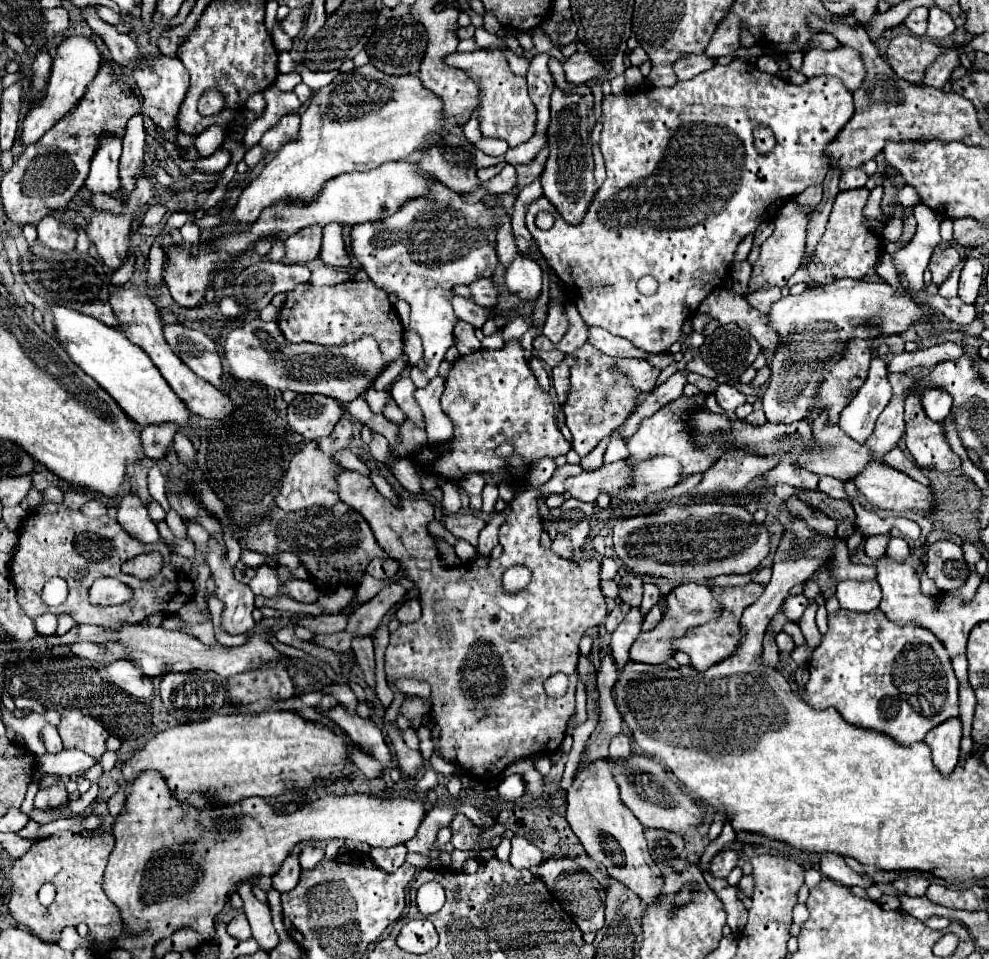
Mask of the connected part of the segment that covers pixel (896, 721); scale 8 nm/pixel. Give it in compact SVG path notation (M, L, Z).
M878 608L872 612L838 610L828 614L828 632L814 650L808 672L810 680L806 684L806 702L810 708L824 710L834 706L848 724L864 730L876 730L900 746L920 742L928 730L936 728L944 720L958 718L958 680L942 642L920 626L892 624Z

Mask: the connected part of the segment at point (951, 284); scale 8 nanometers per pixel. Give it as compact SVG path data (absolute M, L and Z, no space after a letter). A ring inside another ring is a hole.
M960 248L960 252L964 252L964 256L960 256L960 262L954 266L954 270L950 272L950 276L948 276L948 278L944 280L944 284L940 286L940 290L938 290L940 296L952 298L952 296L958 294L958 276L960 276L960 272L962 272L962 266L964 266L964 262L966 262L966 254L968 254L970 250L972 250L972 248Z

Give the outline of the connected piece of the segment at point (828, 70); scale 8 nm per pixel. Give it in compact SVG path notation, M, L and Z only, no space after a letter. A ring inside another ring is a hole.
M842 46L836 50L822 50L822 48L810 48L804 54L804 62L802 62L802 74L806 78L816 78L816 76L834 76L838 78L850 92L854 92L862 80L864 80L864 72L862 72L864 64L860 58L860 52Z

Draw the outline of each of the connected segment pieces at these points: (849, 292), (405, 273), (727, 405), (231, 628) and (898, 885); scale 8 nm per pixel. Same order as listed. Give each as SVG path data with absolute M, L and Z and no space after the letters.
M842 278L828 288L808 288L800 296L782 296L770 308L768 328L778 334L780 346L770 356L770 380L760 398L766 420L790 424L806 418L814 404L818 386L824 380L826 364L836 364L858 326L872 326L884 336L900 334L910 324L928 316L926 308L916 306L908 294L896 296L886 282L870 284L864 280Z
M434 184L432 194L428 198L418 198L406 202L396 214L378 220L378 222L364 222L352 226L352 250L362 268L368 272L370 280L386 292L394 292L398 298L406 300L412 308L410 322L404 326L406 332L416 332L422 338L424 350L424 368L420 372L426 378L434 378L438 374L438 366L446 354L446 350L454 344L454 326L458 322L456 314L452 312L450 290L454 284L470 284L482 276L492 276L498 256L496 256L496 216L490 208L482 202L466 204L460 200L456 192L446 188L444 184Z
M718 384L714 396L718 400L718 406L724 408L726 412L734 412L738 406L742 406L746 402L744 394L740 394L736 388L726 386L726 384Z
M216 540L208 542L206 564L210 566L210 572L216 578L216 596L226 604L226 608L222 610L220 626L228 634L252 636L256 626L256 622L252 620L254 594L246 584L234 580L226 554L222 546L216 544Z
M906 872L906 874L900 874L892 884L894 884L894 888L900 894L906 894L906 896L924 896L926 890L928 890L930 880L924 874L920 874L920 872Z

